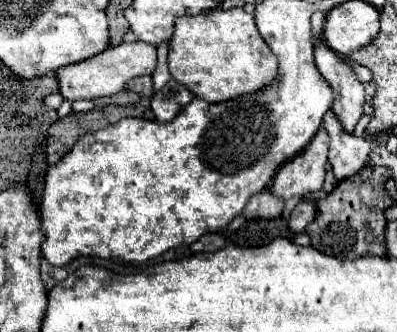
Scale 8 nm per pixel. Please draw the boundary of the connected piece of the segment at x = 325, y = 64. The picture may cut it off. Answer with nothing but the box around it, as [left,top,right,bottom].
[314,43,364,133]

